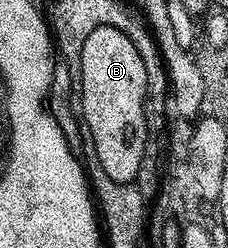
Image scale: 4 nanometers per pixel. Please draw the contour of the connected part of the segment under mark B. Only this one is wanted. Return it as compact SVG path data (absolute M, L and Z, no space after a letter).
M100 28L100 32L92 33L88 44L84 44L84 109L88 112L86 128L91 130L95 146L100 150L100 157L109 176L116 180L126 180L136 172L140 161L141 149L150 146L150 133L144 128L144 116L138 116L140 109L140 92L144 92L144 68L140 68L140 56L136 56L136 48L120 36L120 32L112 32L112 28Z

